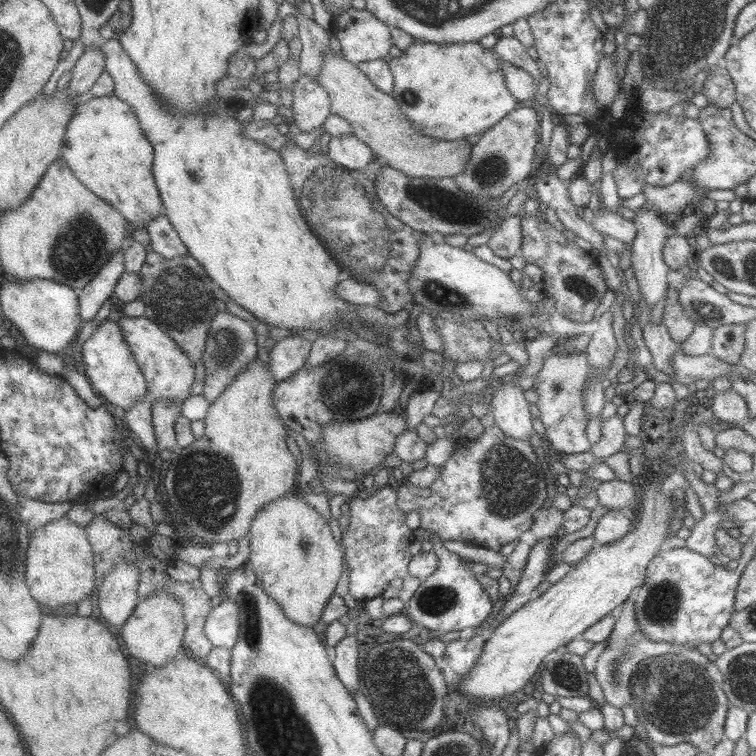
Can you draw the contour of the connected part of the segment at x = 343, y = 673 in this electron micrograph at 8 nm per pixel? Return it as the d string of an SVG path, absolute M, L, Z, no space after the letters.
M346 636L330 650L331 662L338 680L350 690L352 696L358 692L360 666L358 666L358 642L354 636Z

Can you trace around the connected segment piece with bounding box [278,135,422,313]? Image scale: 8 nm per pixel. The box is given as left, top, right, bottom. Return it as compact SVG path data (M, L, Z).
M292 135L288 137L288 144L278 150L288 171L295 199L302 216L307 221L312 232L318 240L324 244L324 248L330 252L330 256L339 266L352 277L367 280L378 287L380 301L378 307L384 312L398 312L404 309L404 304L412 302L412 293L408 289L408 280L412 276L412 268L420 254L422 233L404 226L403 222L396 220L394 230L388 229L384 217L372 207L371 193L374 192L373 182L368 180L363 173L346 169L344 166L335 164L326 154L321 151L312 153L296 144Z

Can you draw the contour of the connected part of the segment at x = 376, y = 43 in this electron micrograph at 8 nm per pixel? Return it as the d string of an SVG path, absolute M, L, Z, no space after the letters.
M350 6L333 21L341 54L352 64L383 59L390 52L391 28L369 11Z

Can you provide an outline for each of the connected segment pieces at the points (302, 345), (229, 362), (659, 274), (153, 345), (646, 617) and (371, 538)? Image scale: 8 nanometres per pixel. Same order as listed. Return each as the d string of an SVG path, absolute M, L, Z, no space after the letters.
M285 336L270 350L270 373L279 384L290 379L305 366L311 352L311 341L301 336Z
M228 310L219 311L214 315L208 336L206 338L205 352L202 360L206 367L203 395L212 402L241 374L248 364L256 360L258 355L258 335L255 325L233 315Z
M647 204L639 209L634 210L636 216L633 218L636 226L636 237L631 242L631 261L634 276L638 282L639 291L642 292L644 302L654 308L660 300L665 298L669 288L667 274L670 271L668 266L662 260L662 250L668 237L675 234L675 226L668 225L660 219L660 214L656 210L649 208Z
M122 316L118 325L139 371L144 374L148 396L153 400L185 401L195 381L195 366L176 341L159 324L146 317Z
M686 547L659 551L648 563L645 580L633 595L640 629L653 642L696 648L704 642L713 644L729 626L742 572L740 566L727 570Z
M395 484L375 487L371 494L359 494L348 500L350 504L350 523L342 533L344 547L343 570L348 570L348 594L360 604L383 593L391 580L408 575L408 563L412 559L408 546L415 541L414 532L406 526L404 511L395 504L397 492Z

